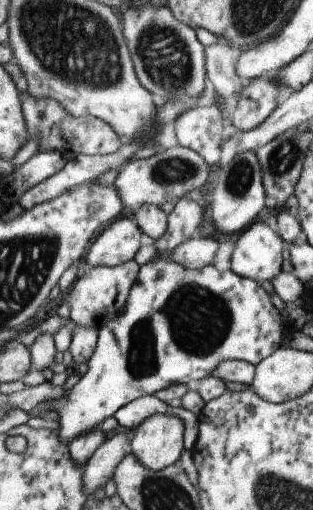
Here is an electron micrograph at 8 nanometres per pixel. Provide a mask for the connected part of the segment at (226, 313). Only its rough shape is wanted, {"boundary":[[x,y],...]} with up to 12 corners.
{"boundary":[[182,197],[57,412],[64,445],[132,400],[258,365],[287,337],[257,281],[171,258]]}

